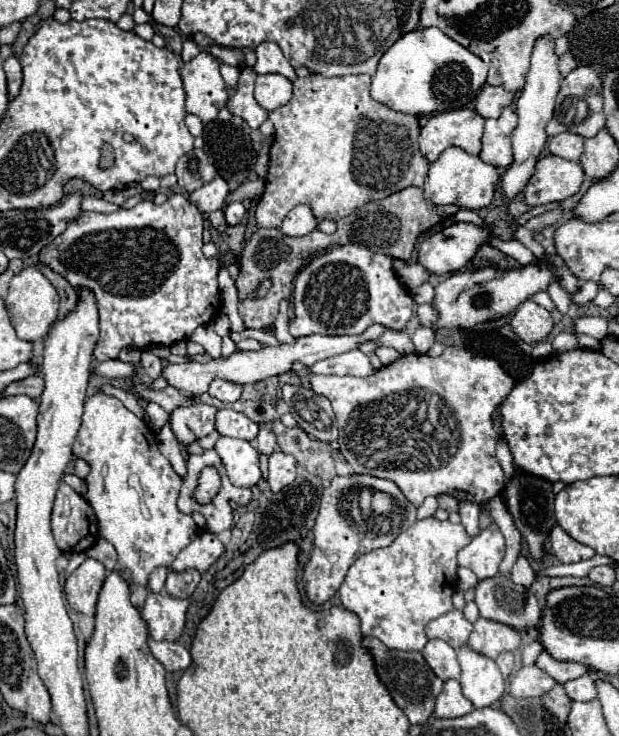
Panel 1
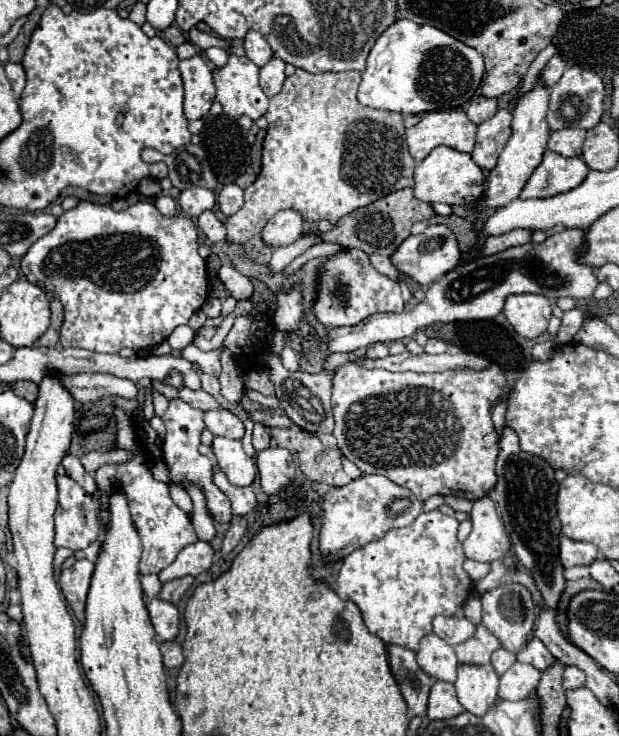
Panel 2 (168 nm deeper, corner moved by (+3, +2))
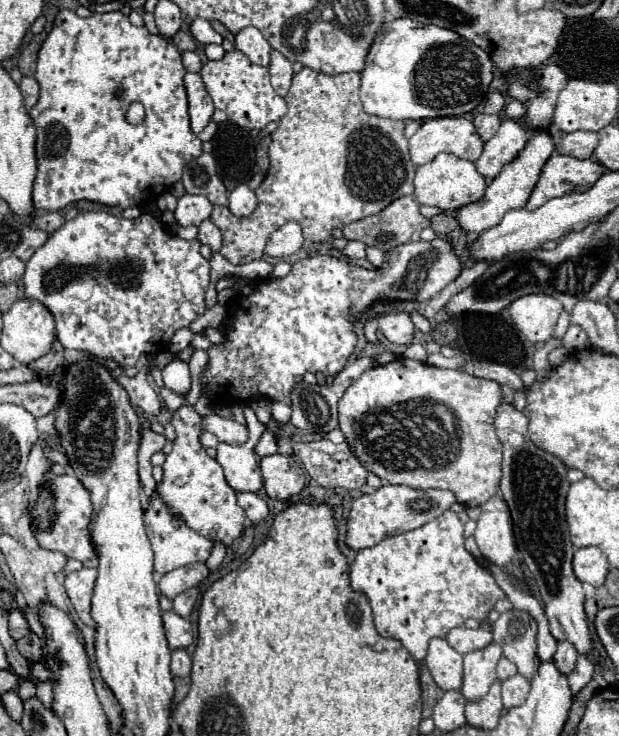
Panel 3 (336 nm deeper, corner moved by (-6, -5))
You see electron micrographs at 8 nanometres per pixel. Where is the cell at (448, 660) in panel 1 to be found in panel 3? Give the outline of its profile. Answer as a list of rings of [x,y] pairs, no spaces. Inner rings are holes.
[[[432,638],[424,664],[428,666],[434,682],[442,690],[462,688],[462,654],[458,654],[446,640]]]

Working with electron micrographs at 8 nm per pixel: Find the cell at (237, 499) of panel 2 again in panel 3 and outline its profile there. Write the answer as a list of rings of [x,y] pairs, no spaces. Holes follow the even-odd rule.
[[[240,492],[240,494],[238,494],[238,504],[240,504],[240,508],[246,512],[246,518],[248,518],[252,524],[258,524],[258,522],[262,522],[262,520],[268,516],[268,504],[266,504],[258,494]]]

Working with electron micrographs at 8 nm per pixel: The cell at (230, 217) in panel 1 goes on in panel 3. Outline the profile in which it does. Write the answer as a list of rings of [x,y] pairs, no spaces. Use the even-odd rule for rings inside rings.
[[[240,184],[238,188],[234,188],[234,190],[232,190],[228,208],[230,208],[230,212],[232,212],[234,216],[242,218],[242,216],[250,216],[250,214],[254,212],[256,204],[258,204],[258,202],[256,202],[254,192],[252,192],[246,184]]]

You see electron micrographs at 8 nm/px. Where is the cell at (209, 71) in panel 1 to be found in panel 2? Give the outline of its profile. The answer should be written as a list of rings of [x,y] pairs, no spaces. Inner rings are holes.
[[[199,55],[179,61],[179,71],[185,85],[185,119],[195,121],[209,113],[215,99],[211,69]]]

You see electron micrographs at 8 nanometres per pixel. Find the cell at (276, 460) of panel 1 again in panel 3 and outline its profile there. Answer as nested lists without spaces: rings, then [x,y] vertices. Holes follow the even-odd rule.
[[[264,456],[260,470],[264,478],[264,490],[270,498],[288,500],[300,494],[304,488],[304,470],[298,468],[290,456]]]

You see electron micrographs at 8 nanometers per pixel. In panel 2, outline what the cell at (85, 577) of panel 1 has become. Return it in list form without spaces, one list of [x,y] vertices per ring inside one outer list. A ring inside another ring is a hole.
[[[79,559],[79,561],[75,561],[75,565],[71,569],[63,569],[59,575],[61,591],[63,591],[65,599],[69,601],[75,617],[81,623],[85,623],[85,599],[87,599],[93,569],[95,569],[95,565],[91,561]]]

